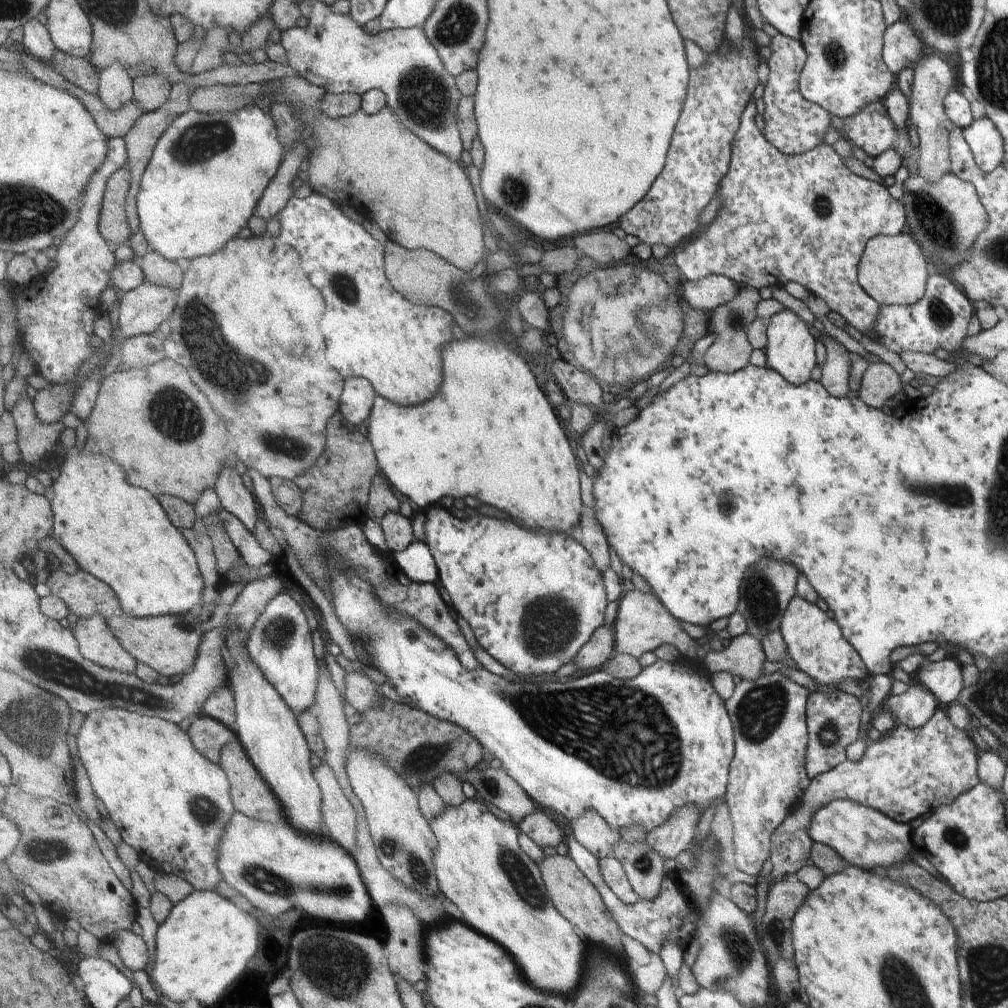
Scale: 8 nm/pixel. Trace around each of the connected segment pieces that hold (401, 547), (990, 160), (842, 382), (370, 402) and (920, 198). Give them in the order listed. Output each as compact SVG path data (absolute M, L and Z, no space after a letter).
M387 513L380 525L384 532L388 550L393 553L403 552L416 542L411 520L401 513Z
M987 118L975 119L962 129L963 140L971 151L974 163L984 172L991 172L1002 161L1002 138Z
M826 341L825 348L825 364L820 367L821 378L818 383L832 397L841 398L851 395L851 391L847 387L847 378L854 357L850 357L849 352L841 344L835 345Z
M363 377L346 379L340 398L339 412L355 427L371 420L375 399L378 397L375 387Z
M949 172L936 183L925 182L919 176L909 174L901 188L900 201L906 216L906 231L919 245L925 258L935 257L941 270L954 269L966 257L975 237L988 223L973 185Z

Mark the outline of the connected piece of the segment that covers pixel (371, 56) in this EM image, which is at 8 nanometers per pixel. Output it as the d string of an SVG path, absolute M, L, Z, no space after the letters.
M315 1L313 14L309 17L305 28L295 27L282 31L282 46L286 50L288 64L299 76L311 84L323 87L329 93L363 96L366 92L379 89L387 97L388 106L401 118L402 123L428 142L435 150L447 155L455 162L461 163L465 149L458 125L458 108L462 100L456 78L447 70L439 51L431 44L423 27L410 29L391 29L373 35L359 26L358 22L348 13L335 14L331 5L323 1Z

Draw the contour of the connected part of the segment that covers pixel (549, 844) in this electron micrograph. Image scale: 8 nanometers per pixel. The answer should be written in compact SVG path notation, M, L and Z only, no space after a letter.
M541 809L520 822L519 829L540 848L557 848L559 844L566 842L563 829L559 828L559 824L553 822Z

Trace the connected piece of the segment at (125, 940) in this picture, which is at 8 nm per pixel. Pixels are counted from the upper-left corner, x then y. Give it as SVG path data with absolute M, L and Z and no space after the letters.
M119 930L117 934L112 945L124 966L131 971L145 970L149 964L149 948L145 940L130 930Z

